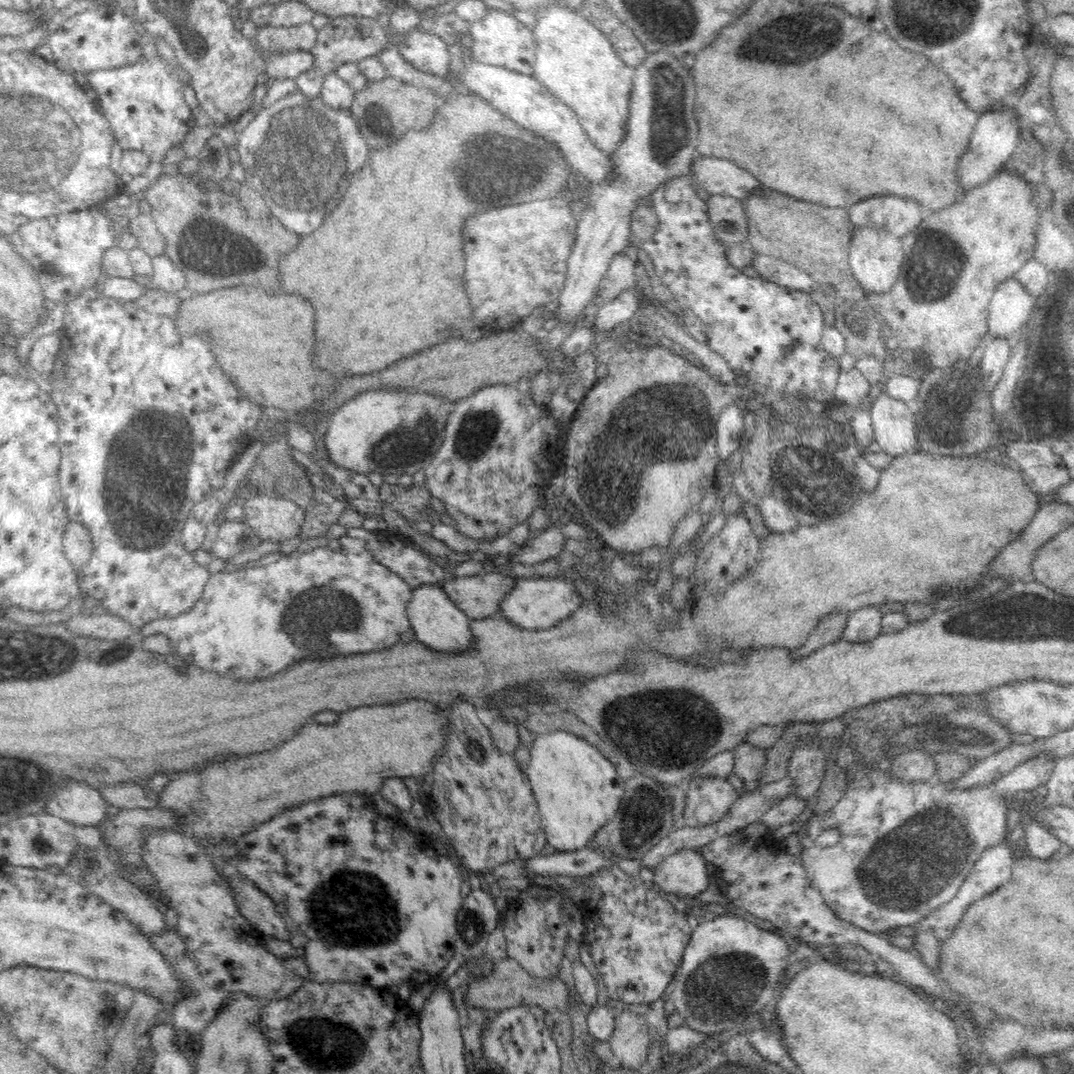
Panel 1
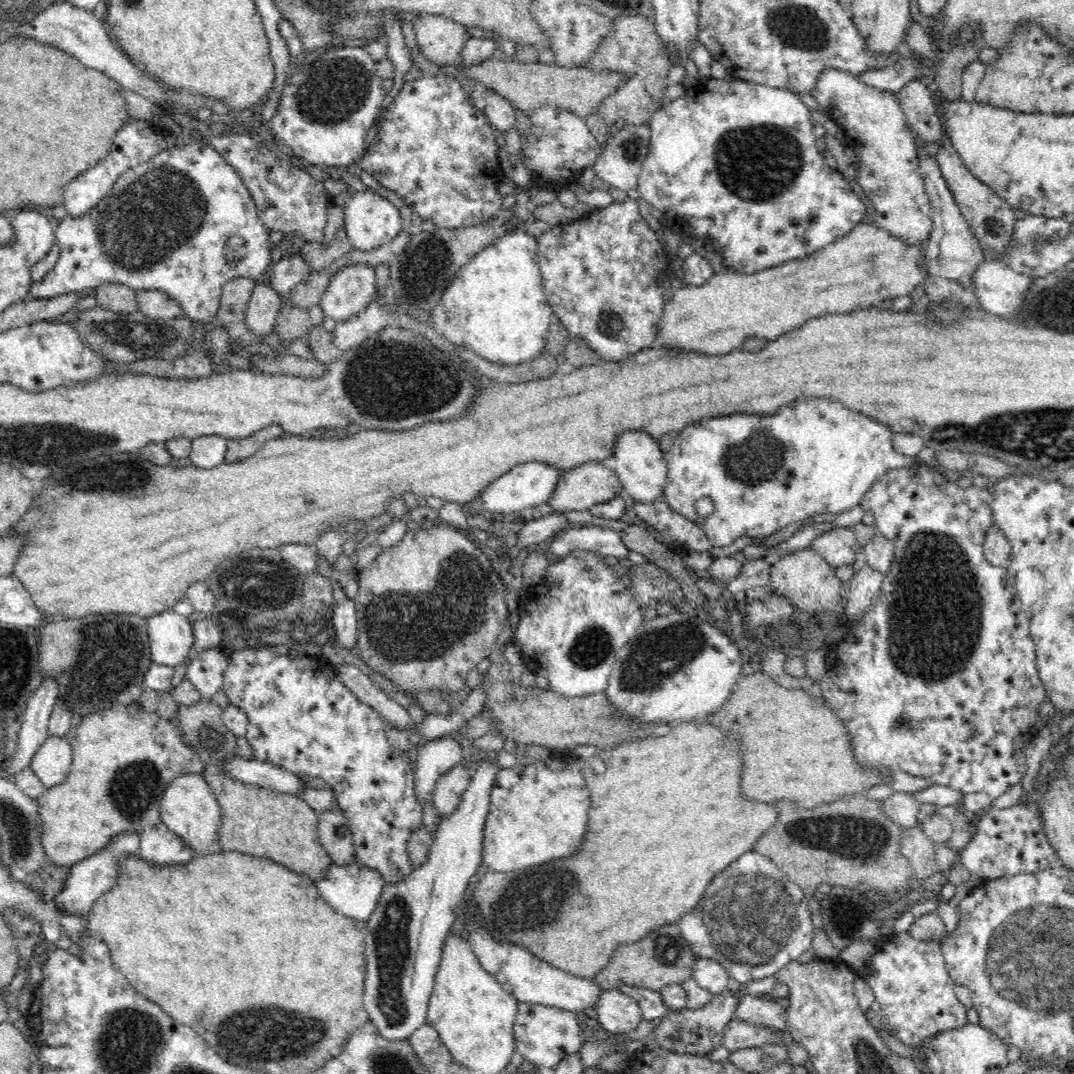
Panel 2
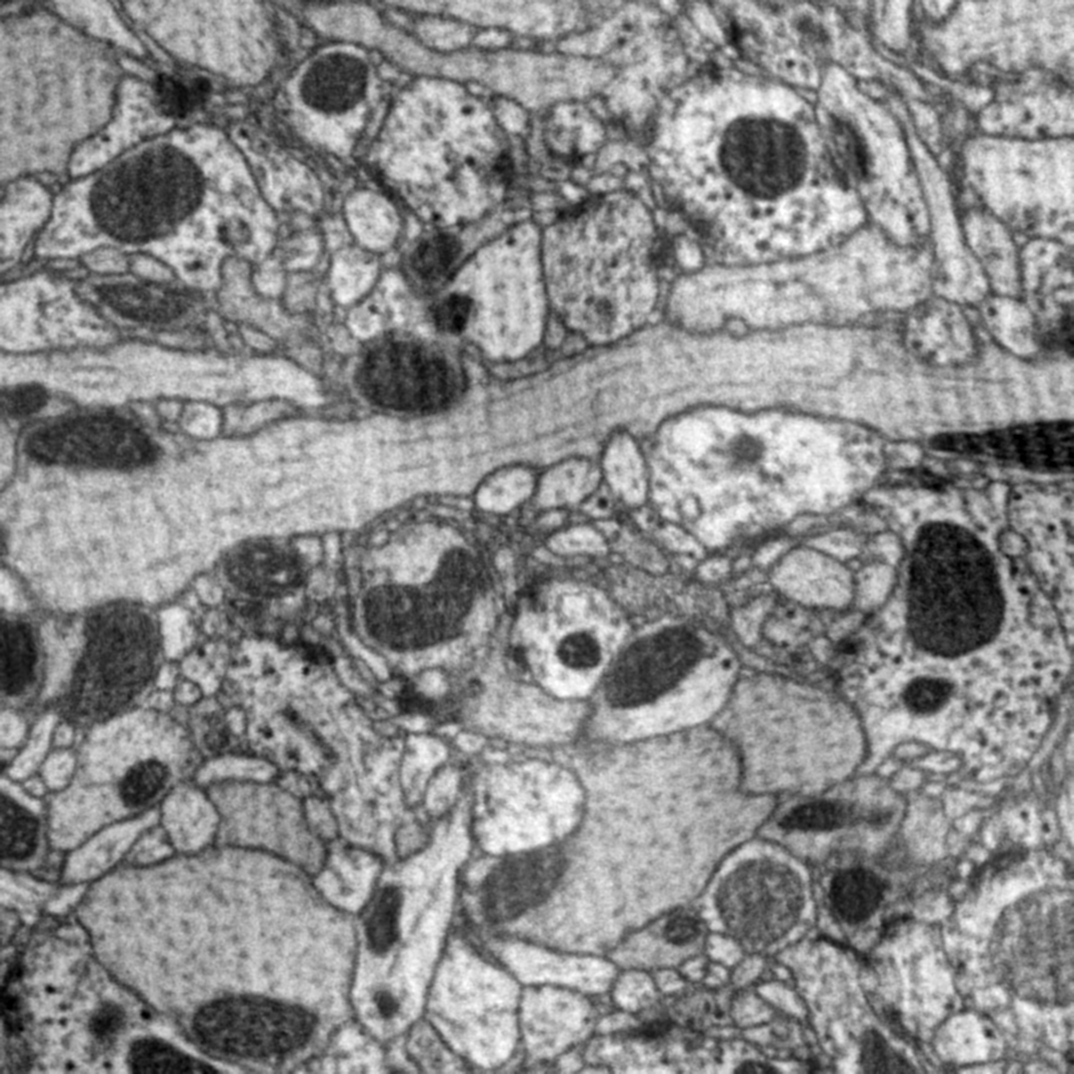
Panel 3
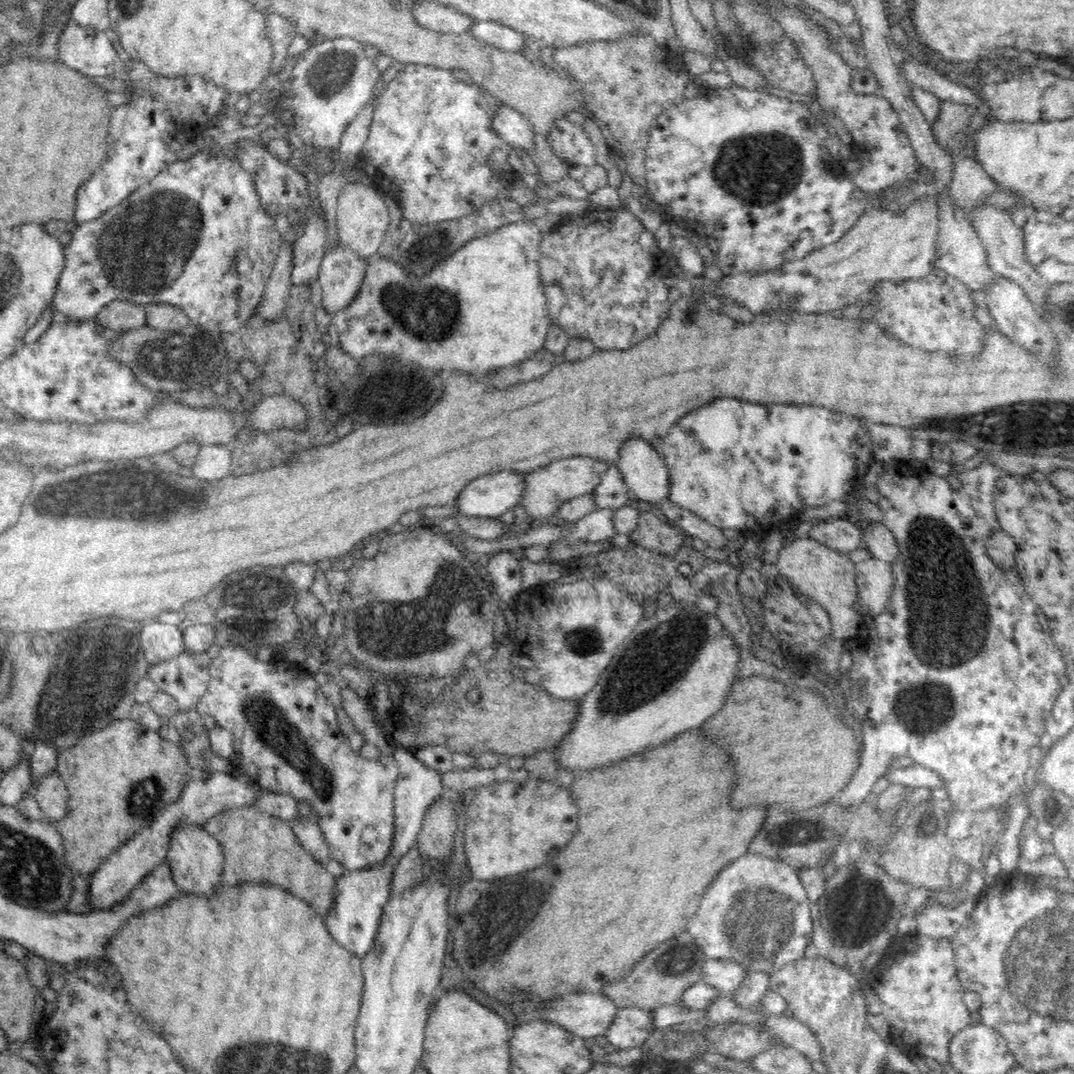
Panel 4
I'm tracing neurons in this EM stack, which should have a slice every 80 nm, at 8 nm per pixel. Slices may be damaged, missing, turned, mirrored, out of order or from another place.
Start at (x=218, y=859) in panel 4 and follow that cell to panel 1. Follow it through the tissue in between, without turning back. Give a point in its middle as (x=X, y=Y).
(x=874, y=255)

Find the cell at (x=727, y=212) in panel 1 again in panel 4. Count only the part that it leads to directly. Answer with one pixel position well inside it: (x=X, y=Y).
(x=311, y=836)

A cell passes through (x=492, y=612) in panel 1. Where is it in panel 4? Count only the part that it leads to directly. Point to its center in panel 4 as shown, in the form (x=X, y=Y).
(x=548, y=488)

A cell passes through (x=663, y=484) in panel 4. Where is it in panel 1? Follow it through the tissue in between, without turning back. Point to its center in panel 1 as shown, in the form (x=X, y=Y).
(x=438, y=624)

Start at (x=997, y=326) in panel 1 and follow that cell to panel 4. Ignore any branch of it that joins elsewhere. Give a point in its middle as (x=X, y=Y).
(x=52, y=796)

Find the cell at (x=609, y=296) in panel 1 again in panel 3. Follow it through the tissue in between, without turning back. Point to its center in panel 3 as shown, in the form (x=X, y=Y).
(x=443, y=791)

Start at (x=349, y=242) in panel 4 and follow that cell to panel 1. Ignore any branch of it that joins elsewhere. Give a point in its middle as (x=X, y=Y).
(x=682, y=874)

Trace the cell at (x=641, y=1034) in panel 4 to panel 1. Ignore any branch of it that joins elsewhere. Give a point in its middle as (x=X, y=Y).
(x=426, y=52)

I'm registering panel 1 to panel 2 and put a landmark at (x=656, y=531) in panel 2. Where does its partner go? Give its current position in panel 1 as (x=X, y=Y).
(x=418, y=551)

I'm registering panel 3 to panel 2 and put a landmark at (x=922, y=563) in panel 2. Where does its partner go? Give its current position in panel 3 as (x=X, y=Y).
(x=935, y=550)

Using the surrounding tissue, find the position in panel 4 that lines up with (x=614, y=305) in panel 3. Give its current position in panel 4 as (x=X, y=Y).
(x=622, y=310)

